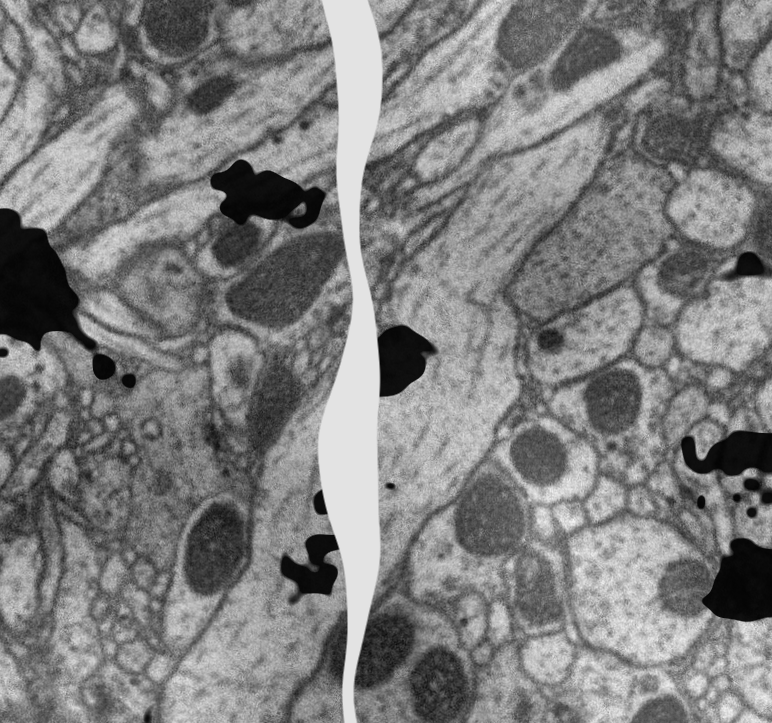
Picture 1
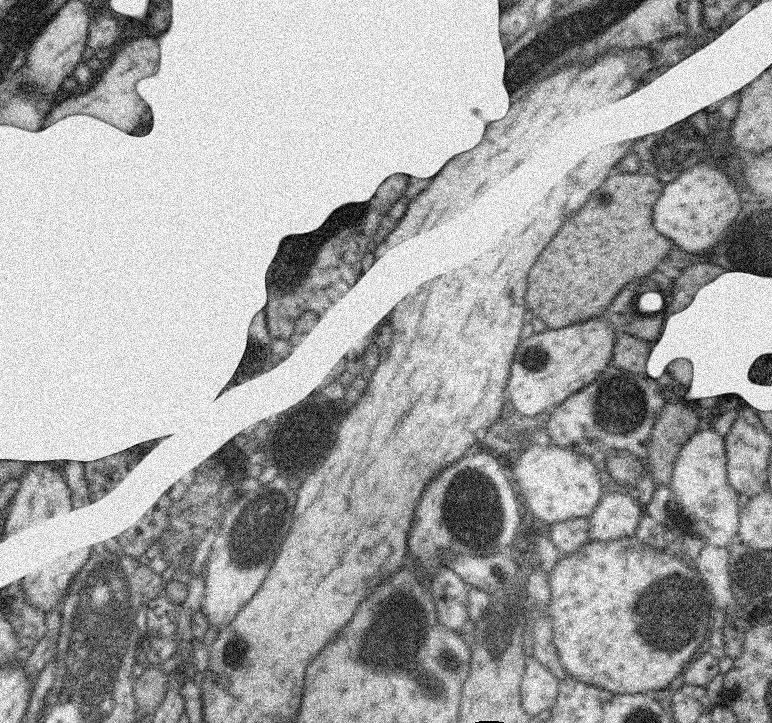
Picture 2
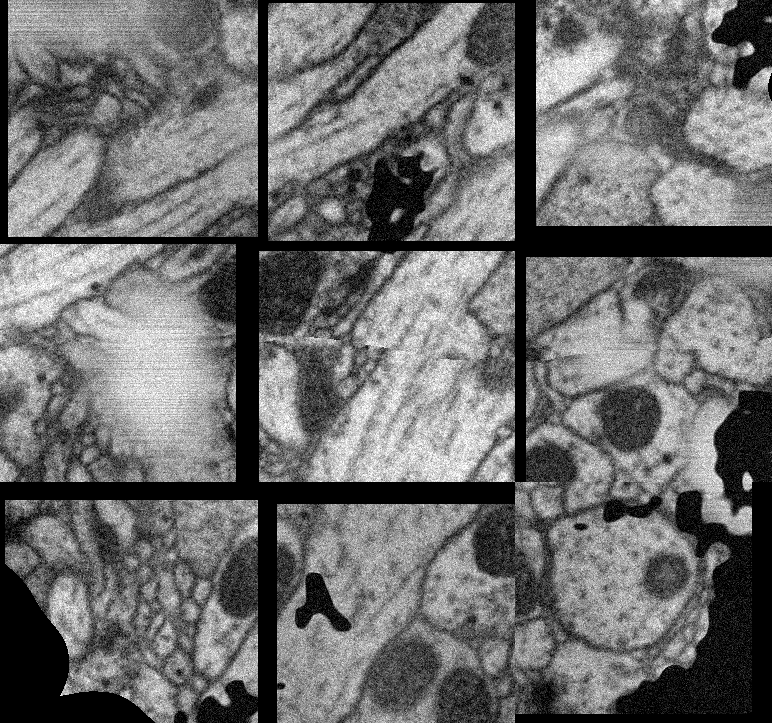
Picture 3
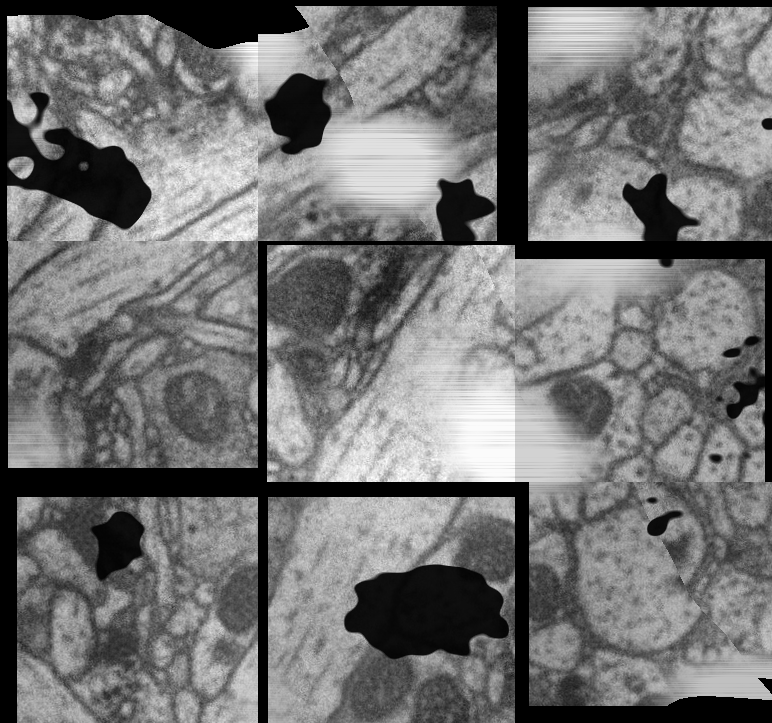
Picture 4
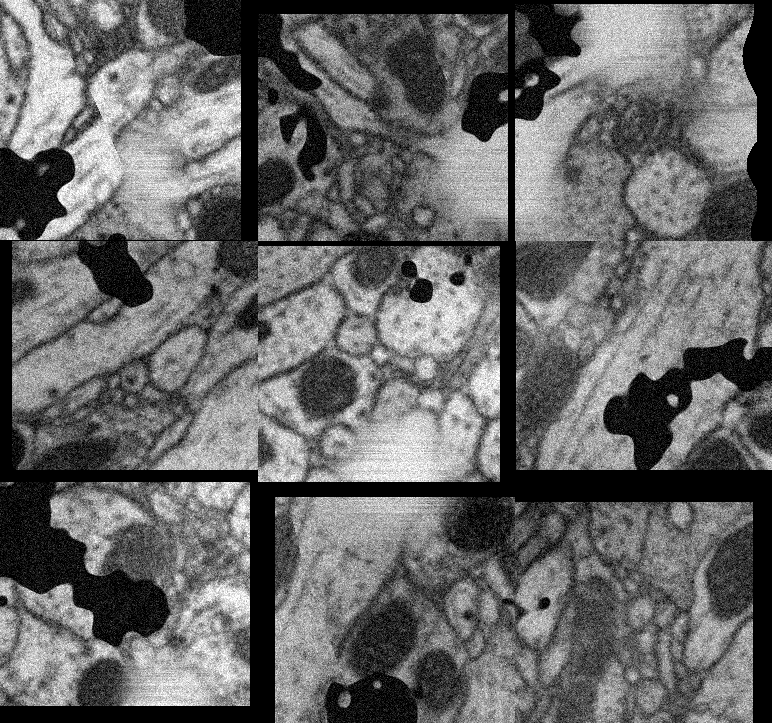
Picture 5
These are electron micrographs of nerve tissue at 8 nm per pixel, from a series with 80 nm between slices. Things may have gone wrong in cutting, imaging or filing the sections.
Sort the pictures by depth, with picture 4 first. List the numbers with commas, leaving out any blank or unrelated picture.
4, 3, 1, 5, 2

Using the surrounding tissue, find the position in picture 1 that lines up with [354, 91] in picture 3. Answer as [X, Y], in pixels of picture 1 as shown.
[387, 86]

